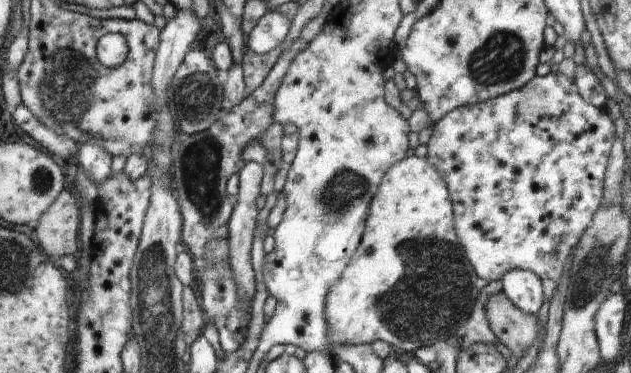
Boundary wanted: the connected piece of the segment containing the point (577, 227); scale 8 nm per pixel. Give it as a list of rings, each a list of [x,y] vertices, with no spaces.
[[[557,71],[544,77],[535,75],[525,86],[488,101],[472,105],[460,106],[449,111],[441,120],[434,124],[433,133],[426,144],[426,159],[438,170],[445,181],[454,210],[454,229],[461,246],[464,248],[467,262],[471,264],[476,275],[486,283],[501,280],[510,270],[523,268],[534,272],[542,282],[544,298],[551,299],[558,289],[559,279],[565,273],[566,262],[571,258],[583,232],[592,225],[592,218],[602,204],[604,176],[609,162],[612,144],[615,142],[615,125],[609,118],[605,108],[597,108],[585,102],[578,93],[574,79]]]

